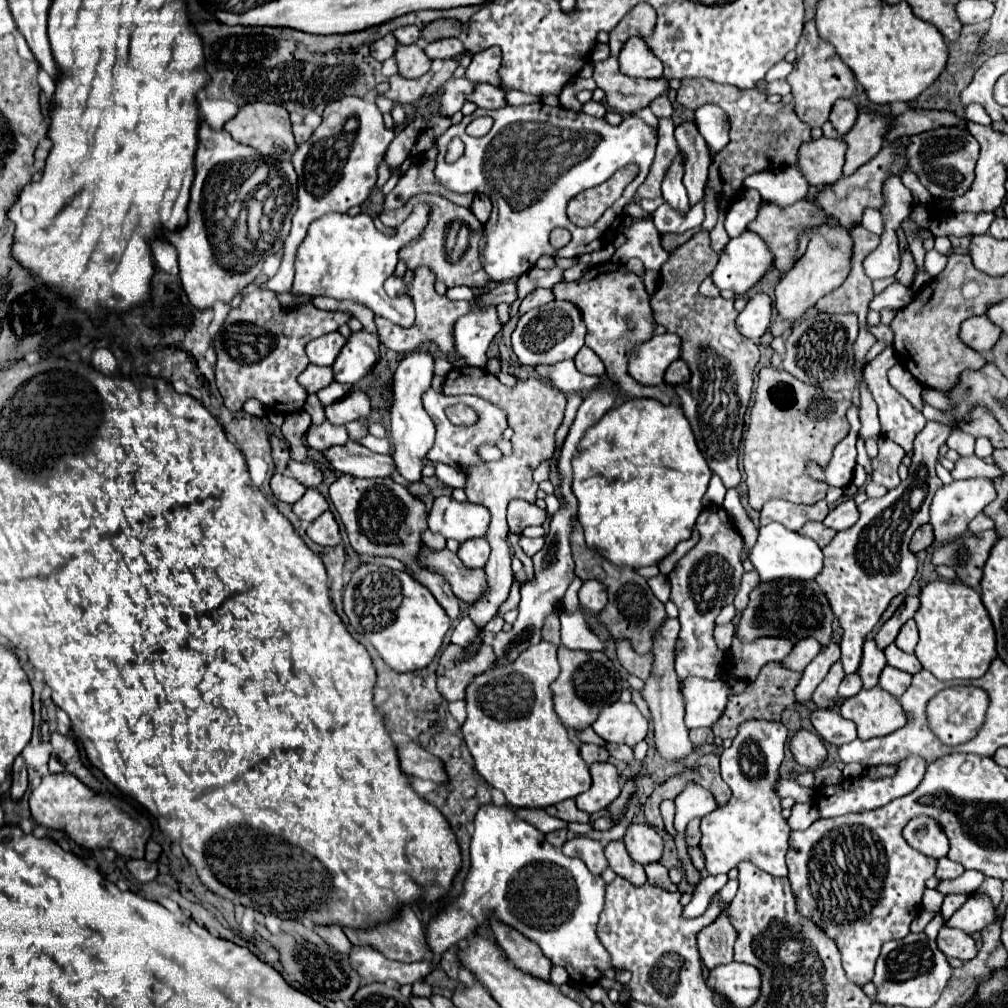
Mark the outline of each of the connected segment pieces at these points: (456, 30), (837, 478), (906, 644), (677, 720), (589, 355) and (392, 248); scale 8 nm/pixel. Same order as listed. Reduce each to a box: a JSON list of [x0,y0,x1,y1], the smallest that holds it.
[[421,20,461,44],[809,408,859,488],[895,620,917,652],[643,618,693,762],[575,346,605,376],[293,204,429,328]]

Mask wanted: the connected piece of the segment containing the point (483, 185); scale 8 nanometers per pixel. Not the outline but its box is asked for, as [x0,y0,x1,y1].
[435,102,657,282]

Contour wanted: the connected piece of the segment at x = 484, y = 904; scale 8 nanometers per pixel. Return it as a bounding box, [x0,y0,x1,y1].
[349,804,611,986]

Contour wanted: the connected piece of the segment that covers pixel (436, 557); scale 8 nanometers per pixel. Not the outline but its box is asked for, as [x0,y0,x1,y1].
[421,546,487,604]

